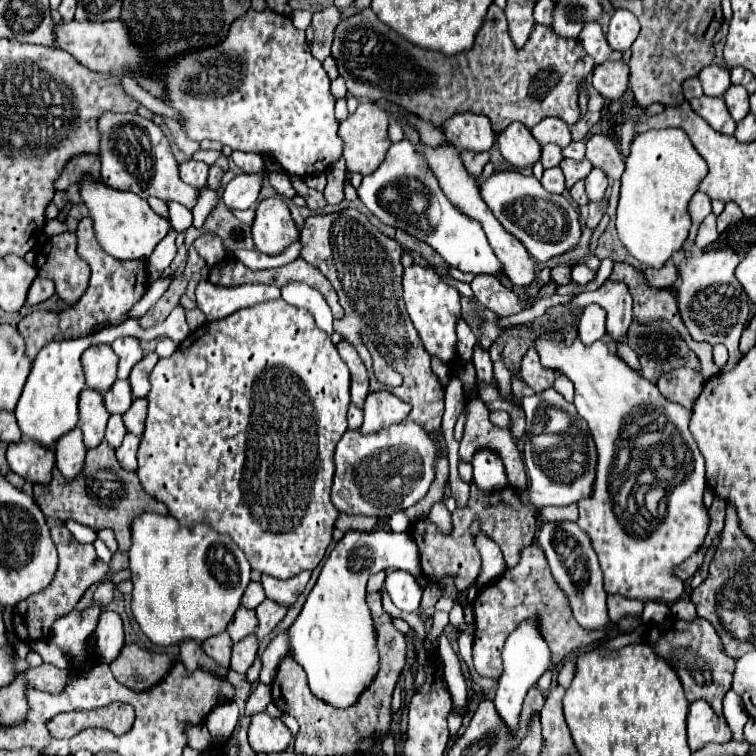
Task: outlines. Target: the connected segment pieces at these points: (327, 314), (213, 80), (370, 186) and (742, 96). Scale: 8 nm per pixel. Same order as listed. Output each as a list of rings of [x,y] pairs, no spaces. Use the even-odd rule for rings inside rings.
[[[288,283],[286,287],[282,287],[282,299],[288,305],[306,309],[314,317],[316,325],[322,331],[326,331],[328,335],[334,333],[334,327],[332,327],[332,321],[334,319],[332,319],[332,311],[328,309],[328,303],[310,285],[304,285],[304,283]]]
[[[270,7],[264,11],[248,9],[244,17],[238,17],[230,25],[228,37],[220,41],[220,45],[200,49],[200,53],[184,53],[184,57],[176,57],[176,65],[168,65],[168,69],[156,65],[152,77],[168,85],[168,97],[162,97],[162,101],[178,111],[178,123],[194,141],[214,139],[230,149],[270,155],[286,173],[300,177],[322,173],[342,157],[330,77],[322,63],[310,53],[304,31],[296,29],[286,15],[278,15]]]
[[[408,139],[394,143],[386,153],[384,163],[374,173],[362,179],[362,185],[358,187],[358,197],[382,223],[400,227],[416,239],[432,245],[444,257],[446,265],[458,267],[460,271],[470,271],[474,275],[498,275],[502,271],[502,265],[490,249],[482,227],[470,217],[462,215],[458,209],[454,209],[440,187],[436,187],[434,173],[422,163],[420,155],[414,151]],[[384,193],[388,193],[388,197],[384,197]]]
[[[732,85],[726,93],[724,93],[724,101],[728,105],[728,111],[732,115],[734,121],[742,121],[748,115],[748,91],[740,85]]]

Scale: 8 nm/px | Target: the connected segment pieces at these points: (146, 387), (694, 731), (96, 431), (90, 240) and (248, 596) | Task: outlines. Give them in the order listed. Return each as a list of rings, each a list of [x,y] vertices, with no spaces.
[[[150,353],[150,355],[146,355],[146,357],[132,369],[128,381],[130,381],[130,385],[132,385],[134,397],[146,397],[146,395],[150,393],[150,381],[148,381],[148,377],[150,377],[150,371],[154,369],[156,363],[158,363],[158,355],[156,355],[156,353]]]
[[[694,701],[688,713],[688,745],[692,751],[708,743],[726,743],[730,741],[730,729],[722,719],[712,711],[706,701]]]
[[[84,387],[80,393],[80,429],[84,433],[84,445],[96,447],[104,439],[104,429],[110,413],[104,407],[102,393],[96,393],[90,387]]]
[[[84,217],[78,223],[76,229],[78,237],[78,247],[76,251],[80,257],[90,265],[90,283],[84,291],[84,295],[74,303],[68,305],[62,311],[32,311],[18,323],[18,333],[26,341],[26,355],[30,359],[36,357],[40,347],[44,347],[52,339],[68,339],[68,337],[88,337],[96,333],[96,327],[116,327],[128,319],[130,309],[138,303],[138,299],[146,293],[148,289],[148,271],[146,265],[140,265],[140,261],[120,261],[104,253],[104,249],[96,243],[94,239],[94,229],[92,229],[92,219]]]
[[[252,581],[252,583],[246,587],[246,591],[244,591],[242,605],[244,605],[244,607],[248,607],[248,609],[256,609],[256,607],[258,607],[258,605],[260,605],[264,599],[266,599],[266,595],[264,595],[262,585]]]

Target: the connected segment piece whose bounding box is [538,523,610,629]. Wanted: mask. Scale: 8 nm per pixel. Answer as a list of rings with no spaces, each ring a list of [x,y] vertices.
[[[544,523],[538,531],[538,545],[544,549],[558,587],[566,593],[574,619],[584,629],[606,629],[610,625],[602,571],[588,535],[576,523]]]

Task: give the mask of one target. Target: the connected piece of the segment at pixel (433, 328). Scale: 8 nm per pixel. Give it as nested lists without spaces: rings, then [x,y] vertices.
[[[412,265],[404,269],[404,303],[408,309],[408,315],[420,333],[422,345],[430,355],[438,355],[448,365],[454,365],[456,361],[456,319],[460,319],[460,293],[446,285],[434,271],[424,269],[420,265]]]

